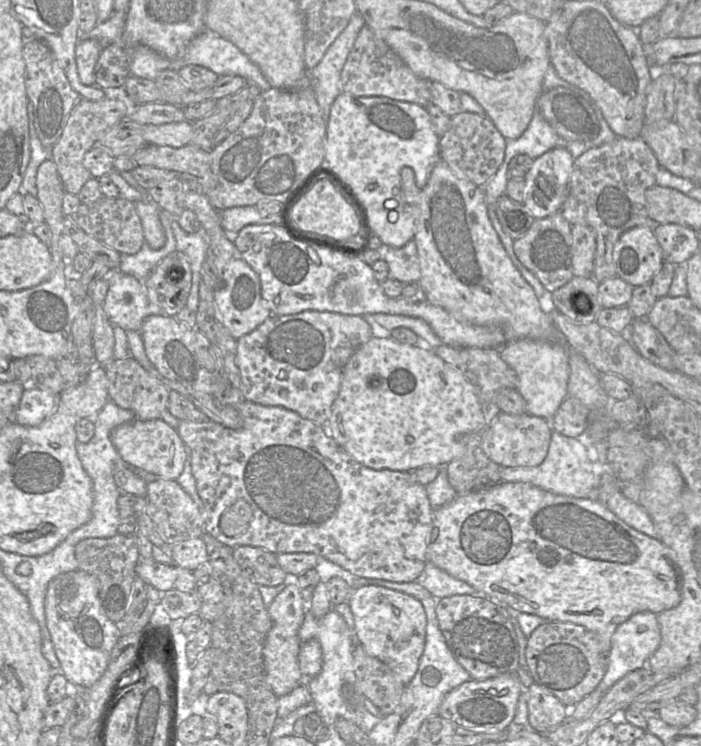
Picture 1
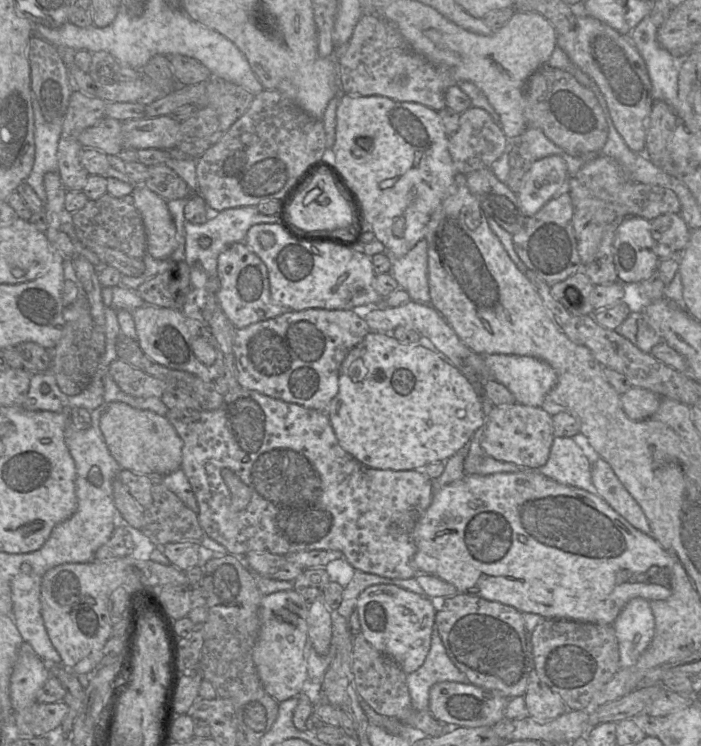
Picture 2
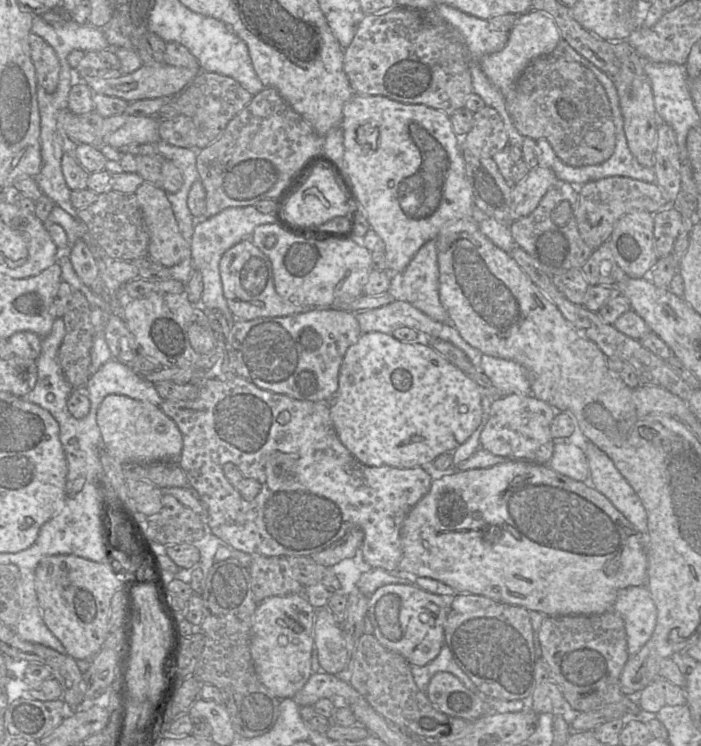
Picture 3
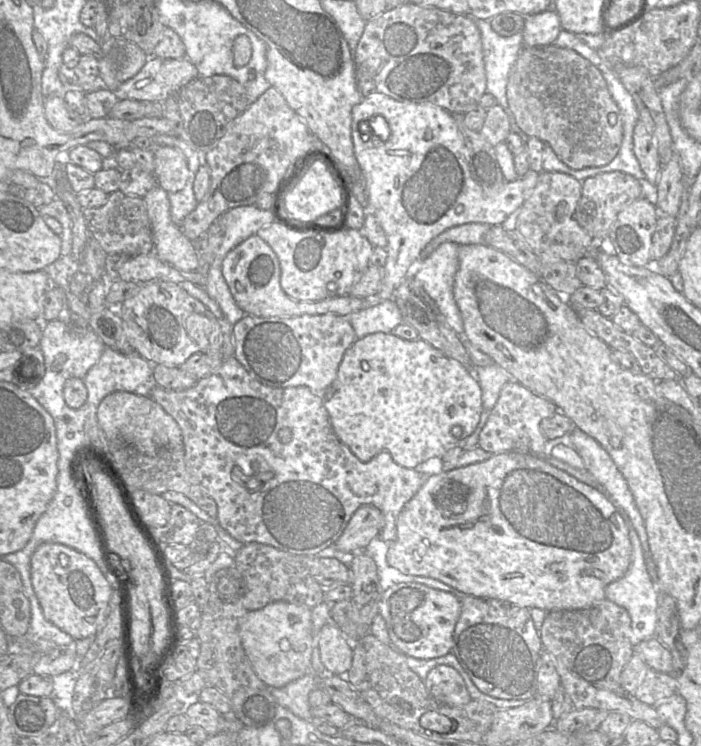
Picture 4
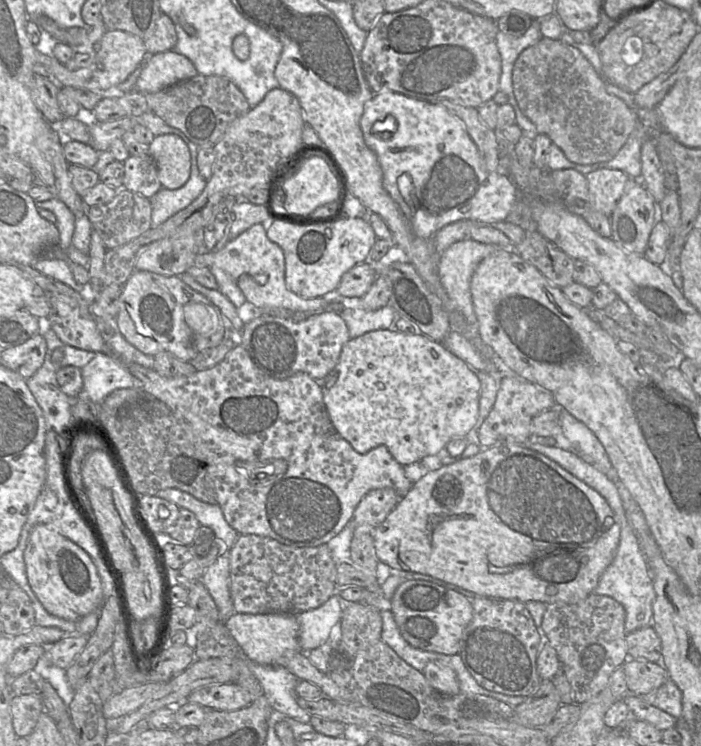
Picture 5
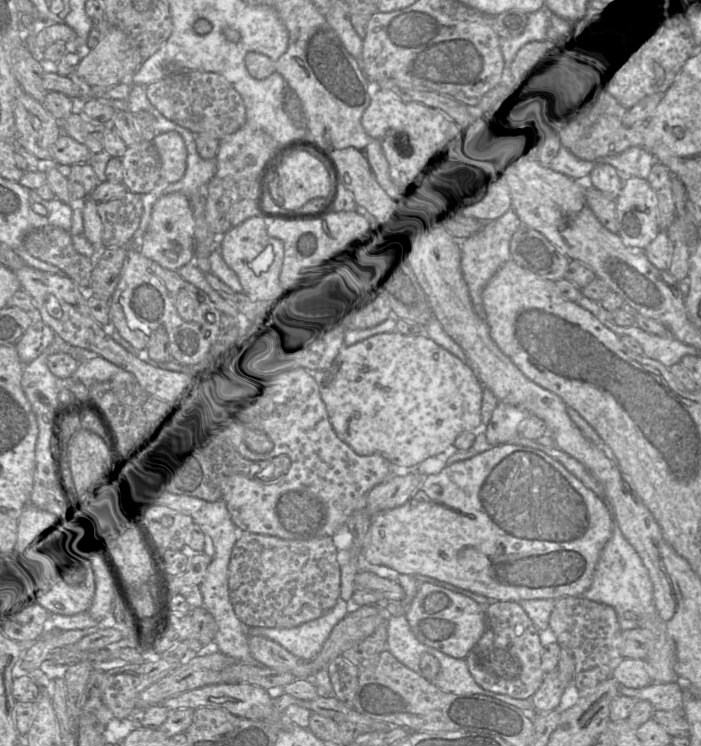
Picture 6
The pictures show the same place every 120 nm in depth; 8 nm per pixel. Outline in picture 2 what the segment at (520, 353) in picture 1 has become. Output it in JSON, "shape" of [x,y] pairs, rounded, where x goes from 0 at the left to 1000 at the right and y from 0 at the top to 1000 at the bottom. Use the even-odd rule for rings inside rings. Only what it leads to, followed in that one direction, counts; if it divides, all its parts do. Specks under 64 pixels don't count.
{"shape":[[[706,475],[692,477],[692,485],[702,508],[719,516],[743,543],[773,546],[795,515],[792,496],[760,479]]]}

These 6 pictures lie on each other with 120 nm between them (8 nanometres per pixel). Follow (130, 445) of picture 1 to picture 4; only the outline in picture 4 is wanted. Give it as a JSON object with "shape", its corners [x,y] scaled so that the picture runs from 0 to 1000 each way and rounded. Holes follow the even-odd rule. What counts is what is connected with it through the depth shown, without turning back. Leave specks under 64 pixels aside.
{"shape":[[[177,524],[161,525],[143,539],[138,567],[153,591],[177,591],[207,610],[221,610],[228,601],[261,599],[260,580],[252,567],[215,532]]]}

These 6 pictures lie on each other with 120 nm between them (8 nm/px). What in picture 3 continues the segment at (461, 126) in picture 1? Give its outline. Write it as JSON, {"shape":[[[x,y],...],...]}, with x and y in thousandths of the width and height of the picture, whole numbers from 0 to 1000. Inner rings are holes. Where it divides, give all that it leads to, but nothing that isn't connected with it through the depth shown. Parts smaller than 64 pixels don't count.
{"shape":[[[690,142],[676,150],[670,176],[658,185],[659,205],[668,202],[678,210],[699,210],[723,198],[725,181],[712,151]]]}

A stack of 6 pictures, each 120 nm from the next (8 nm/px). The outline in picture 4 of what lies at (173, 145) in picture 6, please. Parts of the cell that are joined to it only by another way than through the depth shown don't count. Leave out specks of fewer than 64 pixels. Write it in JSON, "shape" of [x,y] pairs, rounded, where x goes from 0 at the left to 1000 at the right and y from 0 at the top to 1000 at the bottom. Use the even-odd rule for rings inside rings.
{"shape":[[[231,196],[220,201],[220,231],[225,249],[237,257],[262,252],[270,239],[264,208],[250,197]]]}

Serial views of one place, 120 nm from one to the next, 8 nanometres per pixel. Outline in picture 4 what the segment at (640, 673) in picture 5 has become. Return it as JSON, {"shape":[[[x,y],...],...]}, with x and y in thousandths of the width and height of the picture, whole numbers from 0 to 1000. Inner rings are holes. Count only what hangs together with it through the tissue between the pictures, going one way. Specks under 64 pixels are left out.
{"shape":[[[924,897],[917,916],[904,933],[917,942],[932,946],[937,940],[966,929],[966,914],[954,903]]]}

